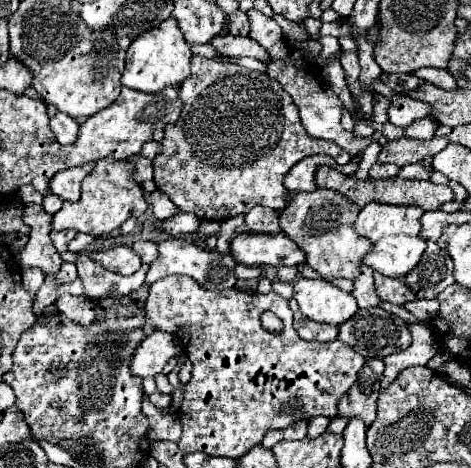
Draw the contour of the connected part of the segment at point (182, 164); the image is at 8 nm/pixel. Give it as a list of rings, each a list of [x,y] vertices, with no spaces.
[[[200,55],[192,57],[190,77],[178,91],[184,103],[180,121],[164,129],[162,153],[152,161],[154,183],[178,207],[178,213],[194,213],[200,219],[230,219],[250,211],[256,205],[282,211],[288,203],[288,189],[284,187],[286,173],[304,157],[324,153],[338,165],[346,165],[352,157],[336,143],[314,139],[306,133],[300,121],[298,107],[278,81],[232,63],[218,63]]]

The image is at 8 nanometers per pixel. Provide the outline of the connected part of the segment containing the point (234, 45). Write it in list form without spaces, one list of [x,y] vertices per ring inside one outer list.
[[[224,35],[224,37],[214,37],[210,41],[220,55],[228,57],[254,57],[262,63],[270,63],[270,55],[264,51],[260,43],[256,43],[250,37],[234,37],[234,35]]]

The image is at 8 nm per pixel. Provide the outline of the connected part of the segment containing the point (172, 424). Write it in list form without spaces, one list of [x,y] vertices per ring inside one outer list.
[[[144,395],[144,399],[142,399],[142,413],[148,417],[156,439],[168,439],[174,443],[180,439],[182,426],[179,417],[174,414],[164,414],[162,410],[150,405],[148,395]]]

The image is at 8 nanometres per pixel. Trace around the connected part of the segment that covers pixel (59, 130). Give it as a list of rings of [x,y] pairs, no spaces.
[[[56,113],[52,119],[50,119],[50,129],[54,131],[54,135],[58,137],[58,141],[62,145],[68,145],[68,143],[74,143],[76,137],[78,137],[78,121],[74,121],[70,115],[66,113]]]

